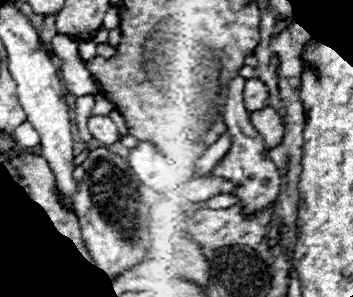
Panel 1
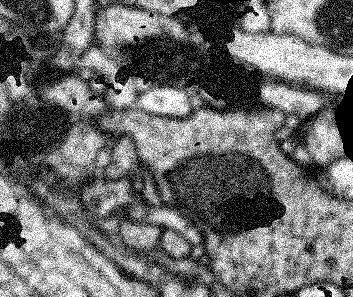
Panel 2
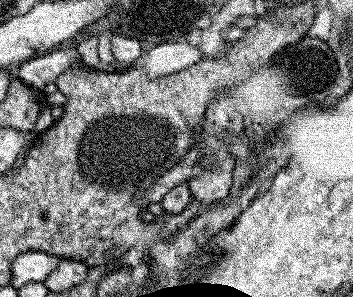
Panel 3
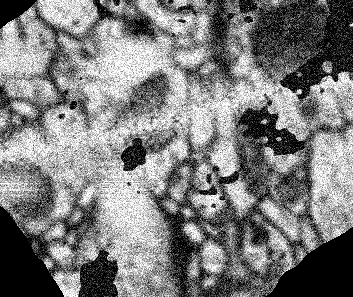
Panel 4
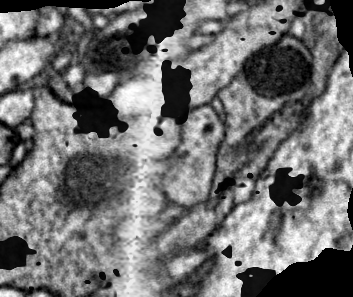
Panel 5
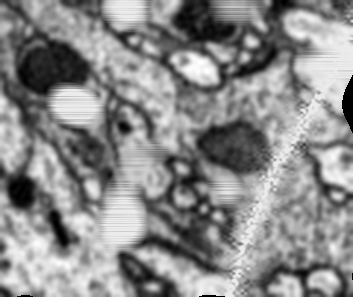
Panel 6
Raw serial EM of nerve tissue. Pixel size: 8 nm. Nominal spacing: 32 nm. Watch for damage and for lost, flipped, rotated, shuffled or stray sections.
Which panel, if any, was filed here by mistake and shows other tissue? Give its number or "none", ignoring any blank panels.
4

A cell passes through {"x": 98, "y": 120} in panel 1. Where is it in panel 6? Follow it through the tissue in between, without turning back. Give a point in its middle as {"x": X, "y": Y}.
{"x": 224, "y": 53}

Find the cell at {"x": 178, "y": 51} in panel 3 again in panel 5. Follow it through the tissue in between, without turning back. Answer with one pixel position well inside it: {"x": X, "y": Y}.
{"x": 132, "y": 97}

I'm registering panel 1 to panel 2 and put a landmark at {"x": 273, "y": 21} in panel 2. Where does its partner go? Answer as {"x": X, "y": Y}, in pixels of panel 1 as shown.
{"x": 18, "y": 122}

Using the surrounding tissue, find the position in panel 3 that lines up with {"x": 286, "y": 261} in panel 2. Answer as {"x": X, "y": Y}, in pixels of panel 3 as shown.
{"x": 69, "y": 227}

